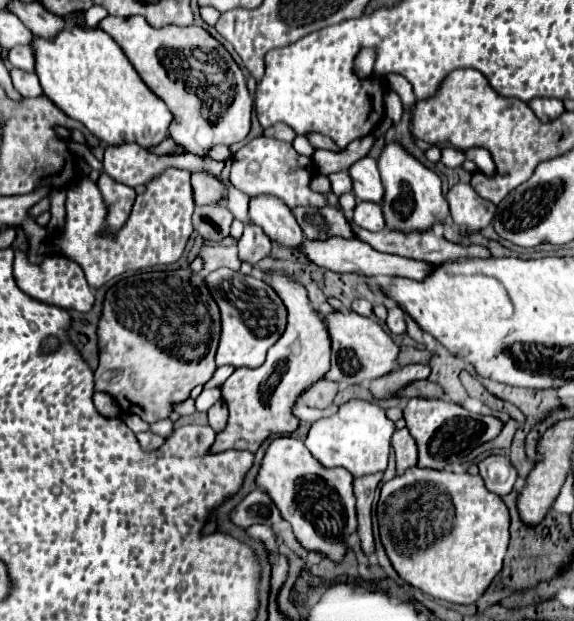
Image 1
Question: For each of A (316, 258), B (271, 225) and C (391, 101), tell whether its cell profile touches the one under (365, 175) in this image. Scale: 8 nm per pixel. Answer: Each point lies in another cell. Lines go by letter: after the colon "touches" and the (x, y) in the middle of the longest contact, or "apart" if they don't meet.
A: apart
B: apart
C: apart

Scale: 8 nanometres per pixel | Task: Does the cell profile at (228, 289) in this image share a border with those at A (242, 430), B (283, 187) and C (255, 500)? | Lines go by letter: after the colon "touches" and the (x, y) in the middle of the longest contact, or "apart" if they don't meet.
A: touches (281, 334)
B: apart
C: apart

